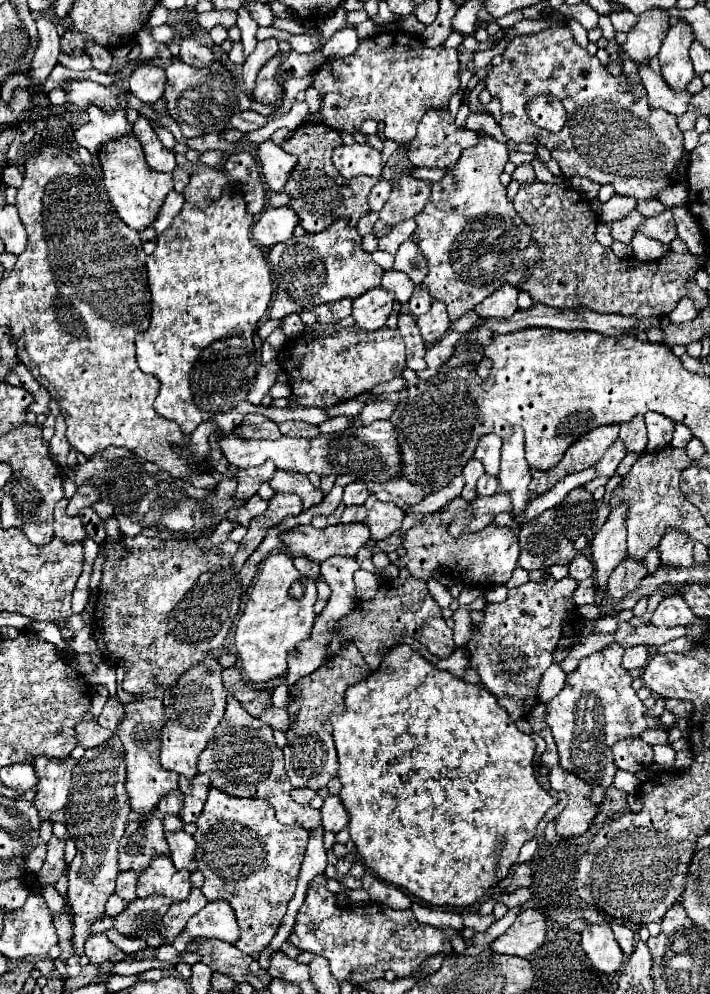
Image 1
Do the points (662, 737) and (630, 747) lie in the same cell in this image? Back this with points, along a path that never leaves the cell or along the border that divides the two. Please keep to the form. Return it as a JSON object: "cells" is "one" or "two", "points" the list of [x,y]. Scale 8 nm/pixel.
{"cells":"two","points":[[641,736],[650,746],[653,747]]}

